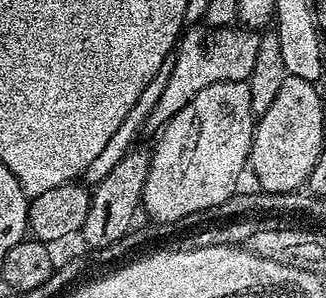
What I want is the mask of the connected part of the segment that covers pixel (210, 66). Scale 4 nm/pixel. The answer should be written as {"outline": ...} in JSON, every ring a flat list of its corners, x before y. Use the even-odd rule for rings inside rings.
{"outline":[[190,26,183,31,176,51,173,53,174,65,172,74,168,74,168,83,160,94,160,102,156,102,156,110,148,114,148,122,145,131,157,133,165,128,166,123,204,86,212,86,216,82,236,82,237,80,249,81,252,74,252,66,256,63,256,53,260,42,259,33,245,27,229,26,227,28,212,28,209,26],[202,27,202,28,198,28]]}

